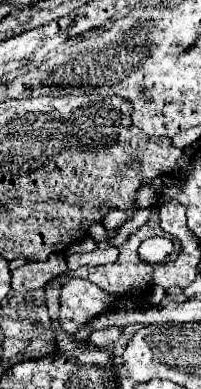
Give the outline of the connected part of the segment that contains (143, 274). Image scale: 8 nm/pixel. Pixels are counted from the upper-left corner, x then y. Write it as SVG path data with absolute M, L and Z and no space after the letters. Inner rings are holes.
M153 207L151 211L151 217L149 221L137 229L135 233L131 233L127 237L127 241L119 247L119 259L117 263L111 263L111 265L99 265L99 267L79 267L73 275L75 277L83 277L83 279L89 279L91 283L95 283L97 287L101 287L105 293L111 293L111 295L127 295L127 297L135 297L135 295L149 295L149 281L151 281L151 275L153 275L153 267L151 265L145 265L137 259L137 247L141 245L141 241L149 239L149 237L157 237L157 235L165 235L163 229L159 227L159 209Z

